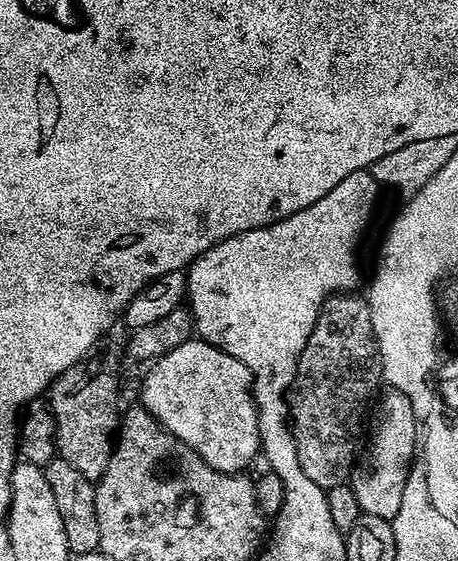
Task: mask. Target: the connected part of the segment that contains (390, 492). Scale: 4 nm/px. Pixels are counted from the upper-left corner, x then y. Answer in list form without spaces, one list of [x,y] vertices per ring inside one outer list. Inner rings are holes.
[[[395,390],[383,391],[376,404],[376,412],[377,408],[378,417],[374,420],[370,445],[367,448],[365,445],[364,451],[350,469],[348,483],[352,494],[356,494],[356,502],[360,502],[362,513],[376,514],[376,518],[393,521],[396,510],[400,510],[404,482],[408,482],[410,467],[416,461],[416,449],[420,444],[420,420],[412,410],[409,399]]]

